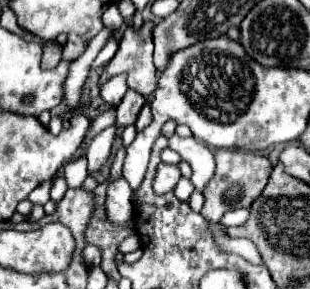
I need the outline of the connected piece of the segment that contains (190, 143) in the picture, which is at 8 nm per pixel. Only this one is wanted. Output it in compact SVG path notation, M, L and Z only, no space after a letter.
M178 135L170 137L170 149L178 151L186 163L192 167L192 183L198 191L204 189L204 185L214 175L214 155L212 149L208 149L204 143L196 141L194 137L182 139Z

